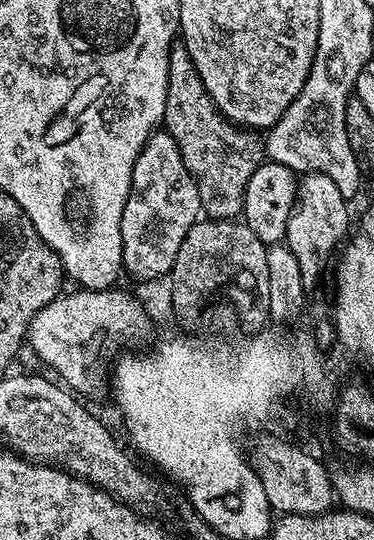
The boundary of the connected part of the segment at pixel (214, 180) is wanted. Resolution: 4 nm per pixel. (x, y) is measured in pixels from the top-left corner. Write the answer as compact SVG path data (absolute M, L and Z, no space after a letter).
M182 43L173 45L170 51L170 75L166 87L166 111L162 122L163 128L178 143L178 151L182 151L182 163L190 171L194 183L198 187L201 210L209 218L226 221L241 216L244 208L244 192L246 183L250 183L250 175L265 160L266 149L255 132L239 125L233 125L228 118L221 115L216 104L206 91L206 83L202 83L202 75L198 75L198 67L194 67L194 59L190 59L190 51Z

